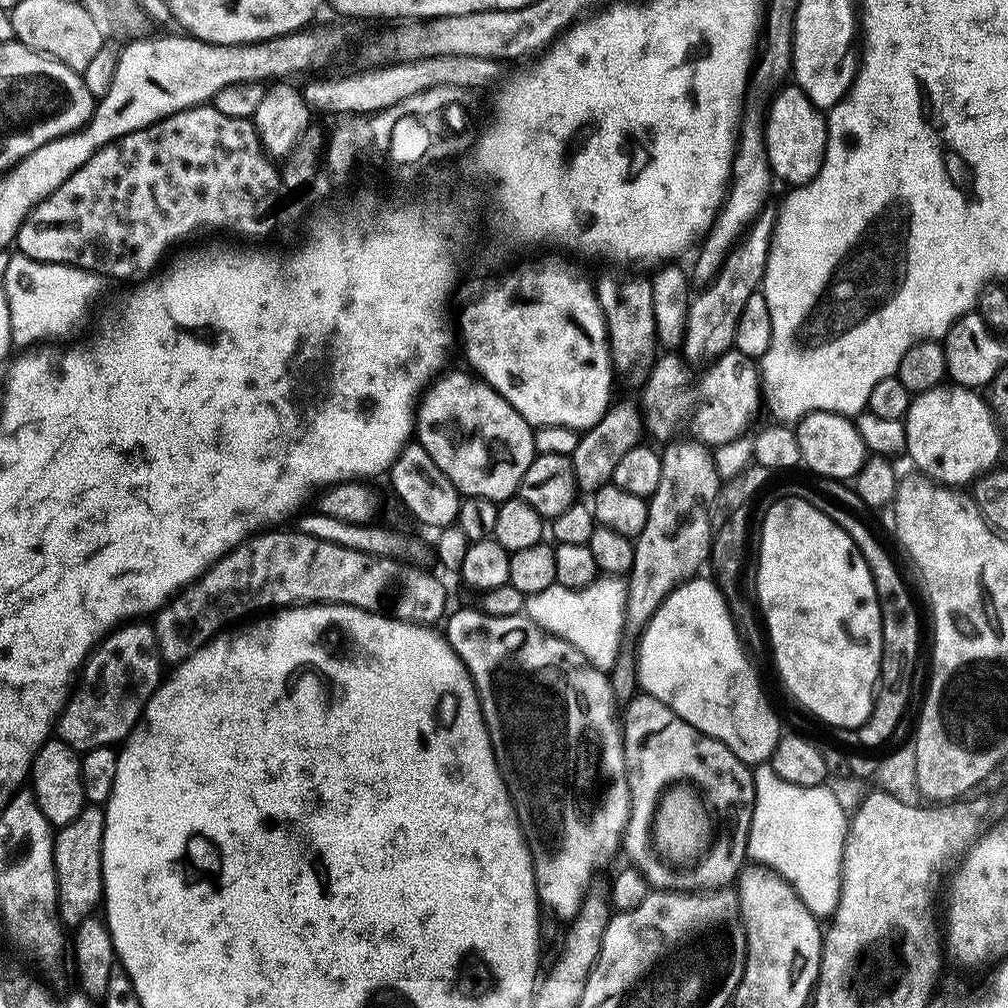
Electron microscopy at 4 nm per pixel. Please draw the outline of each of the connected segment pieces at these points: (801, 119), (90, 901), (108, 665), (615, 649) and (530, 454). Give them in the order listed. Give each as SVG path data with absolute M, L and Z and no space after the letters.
M795 86L781 87L772 97L772 105L768 108L768 125L762 130L762 137L766 142L769 165L777 177L780 176L788 186L799 186L808 183L818 174L824 165L824 147L828 141L828 126L821 109L815 108L806 98L801 88Z
M86 806L74 822L59 829L52 841L52 857L56 867L56 911L61 925L75 930L97 911L104 895L104 808Z
M124 622L113 628L100 642L88 653L79 673L78 683L71 689L64 709L56 717L55 735L62 742L66 742L78 753L89 752L95 748L110 748L119 745L128 739L140 723L144 707L148 700L162 683L160 668L160 648L156 645L156 630L148 622Z
M604 574L590 586L578 589L551 584L542 590L542 594L527 597L526 615L557 640L565 640L574 645L596 668L611 670L621 659L620 639L626 633L628 586L620 579L616 574Z
M441 373L419 399L414 415L417 443L423 446L438 468L454 482L463 497L484 497L497 502L511 499L537 455L533 425L484 381L471 375L446 373Z

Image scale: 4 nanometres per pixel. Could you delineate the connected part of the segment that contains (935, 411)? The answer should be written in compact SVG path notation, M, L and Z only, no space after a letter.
M945 382L939 388L915 393L903 421L908 443L907 459L912 459L920 467L917 469L937 484L971 485L997 467L1002 433L987 399L979 391Z

